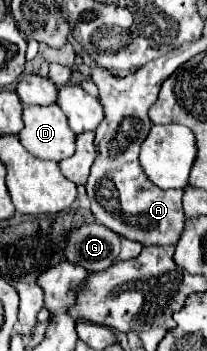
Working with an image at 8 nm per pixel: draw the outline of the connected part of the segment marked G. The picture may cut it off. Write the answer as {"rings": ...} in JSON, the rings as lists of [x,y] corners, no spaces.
{"rings":[[[85,224],[67,234],[67,260],[89,272],[107,270],[115,260],[135,258],[141,250],[143,244],[127,240],[99,224]]]}

